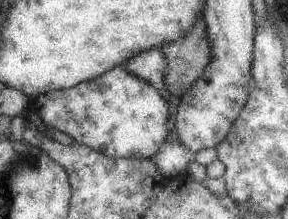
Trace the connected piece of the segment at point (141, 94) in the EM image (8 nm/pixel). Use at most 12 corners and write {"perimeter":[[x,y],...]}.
{"perimeter":[[116,65],[32,103],[49,129],[151,159],[169,104]]}

